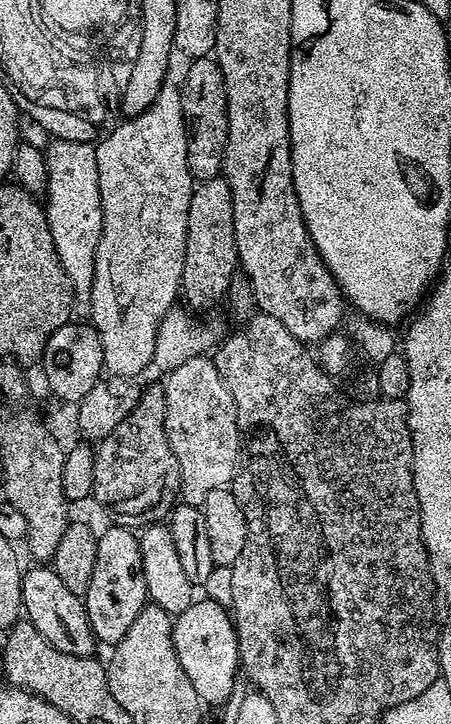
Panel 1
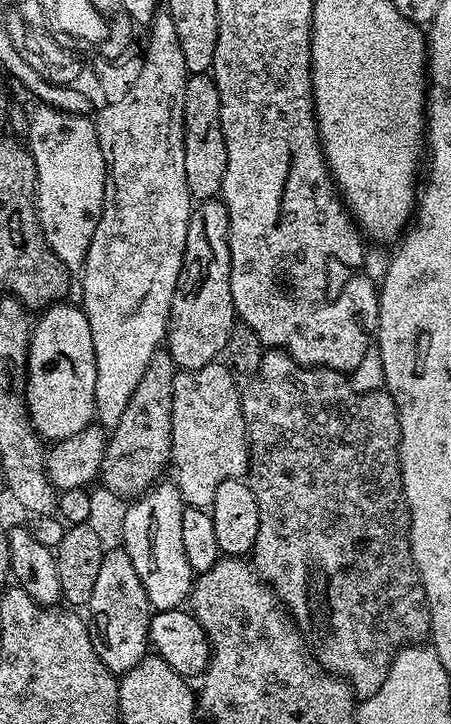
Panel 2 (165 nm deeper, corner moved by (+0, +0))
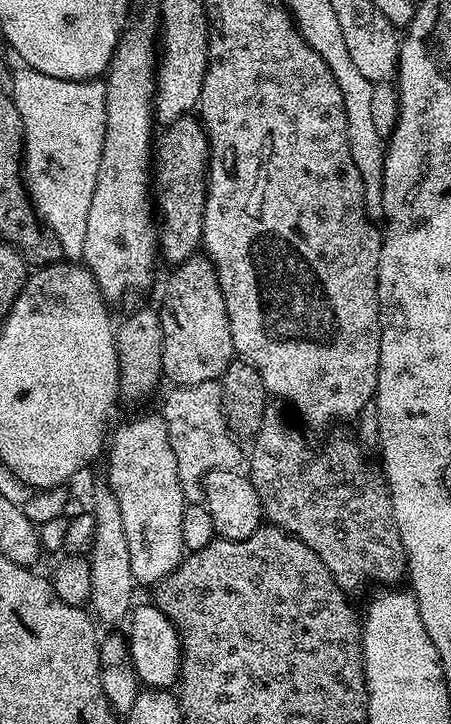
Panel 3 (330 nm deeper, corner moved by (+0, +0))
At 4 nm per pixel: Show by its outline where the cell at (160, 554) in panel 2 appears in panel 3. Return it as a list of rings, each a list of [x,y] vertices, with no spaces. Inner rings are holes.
[[[159,411],[148,412],[145,416],[136,416],[133,420],[128,420],[125,424],[120,424],[116,428],[116,433],[111,433],[110,443],[106,448],[106,457],[108,456],[108,477],[106,483],[111,488],[112,493],[118,498],[118,510],[122,510],[122,523],[126,525],[126,546],[130,546],[130,570],[132,571],[132,579],[137,585],[149,584],[155,586],[168,577],[175,568],[180,565],[186,555],[186,549],[182,542],[182,514],[186,507],[184,491],[178,482],[178,462],[174,458],[174,450],[170,446],[170,438],[168,431],[164,425],[164,417]]]

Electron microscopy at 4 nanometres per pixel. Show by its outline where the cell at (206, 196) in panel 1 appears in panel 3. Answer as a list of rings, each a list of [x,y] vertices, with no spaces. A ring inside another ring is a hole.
[[[193,254],[182,263],[175,265],[171,269],[172,277],[168,280],[168,285],[164,288],[164,297],[158,303],[158,311],[160,313],[160,321],[162,322],[162,366],[164,367],[164,376],[172,379],[171,382],[176,386],[194,386],[198,382],[210,382],[211,380],[219,380],[223,376],[225,370],[234,359],[234,349],[232,347],[232,335],[230,334],[230,318],[226,314],[226,302],[222,298],[222,288],[218,286],[218,274],[214,270],[211,260],[204,254]]]

